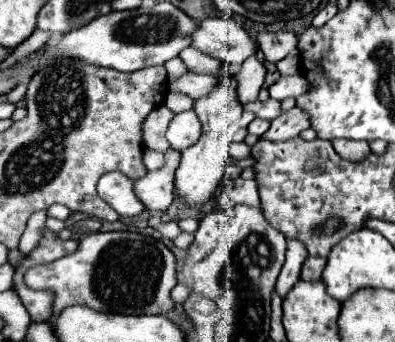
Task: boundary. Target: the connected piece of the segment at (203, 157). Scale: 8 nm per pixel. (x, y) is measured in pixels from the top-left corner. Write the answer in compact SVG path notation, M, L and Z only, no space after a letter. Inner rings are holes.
M223 64L217 86L207 96L201 96L199 100L195 100L195 112L203 124L203 132L197 144L181 152L181 162L175 172L175 188L189 206L201 206L219 188L225 174L225 164L229 158L229 144L233 142L235 132L239 130L243 104L237 98L237 80L233 76L231 64Z

